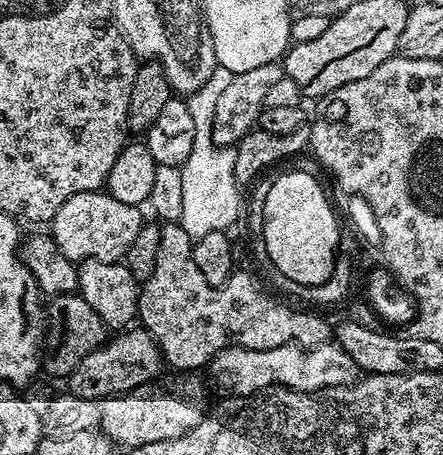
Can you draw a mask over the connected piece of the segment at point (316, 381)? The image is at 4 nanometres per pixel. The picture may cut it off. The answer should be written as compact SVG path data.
M338 344L282 345L272 349L223 349L209 366L215 372L215 381L227 393L250 395L276 385L299 389L303 393L318 393L321 389L335 389L339 385L355 385L360 380L359 364Z

